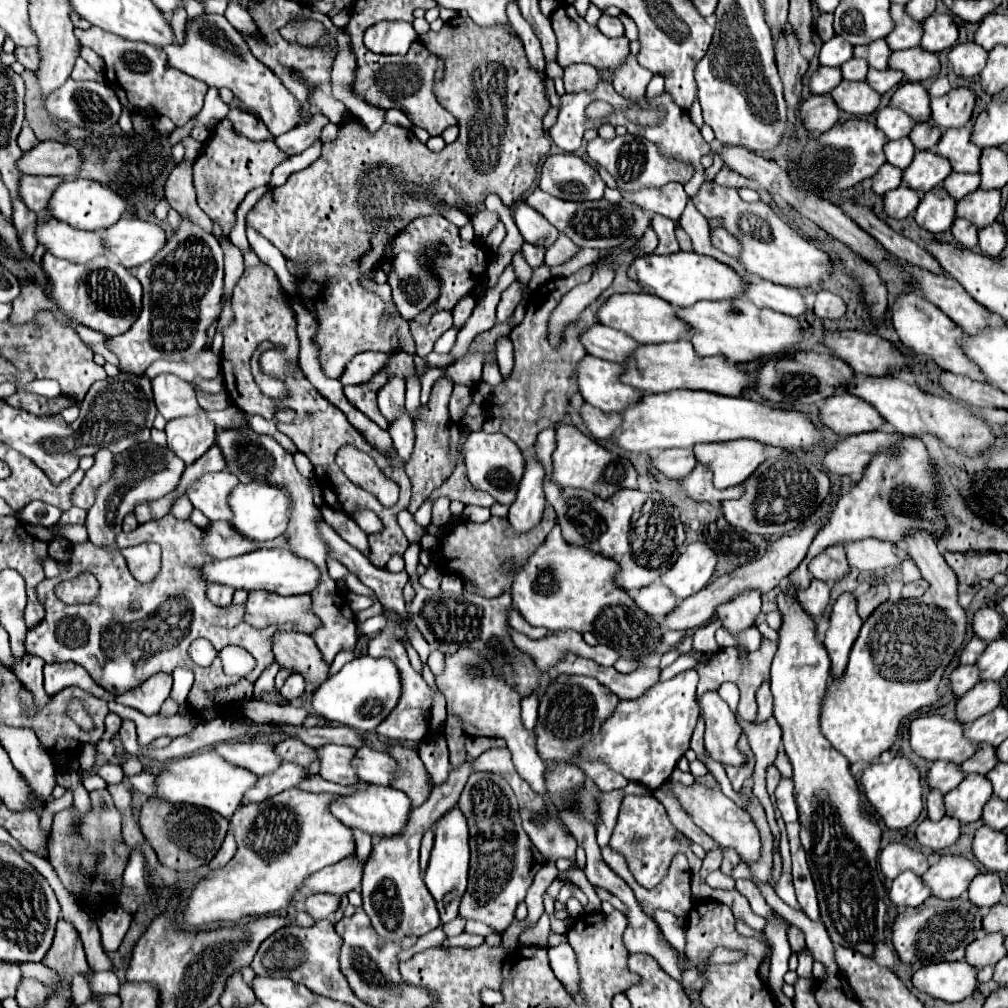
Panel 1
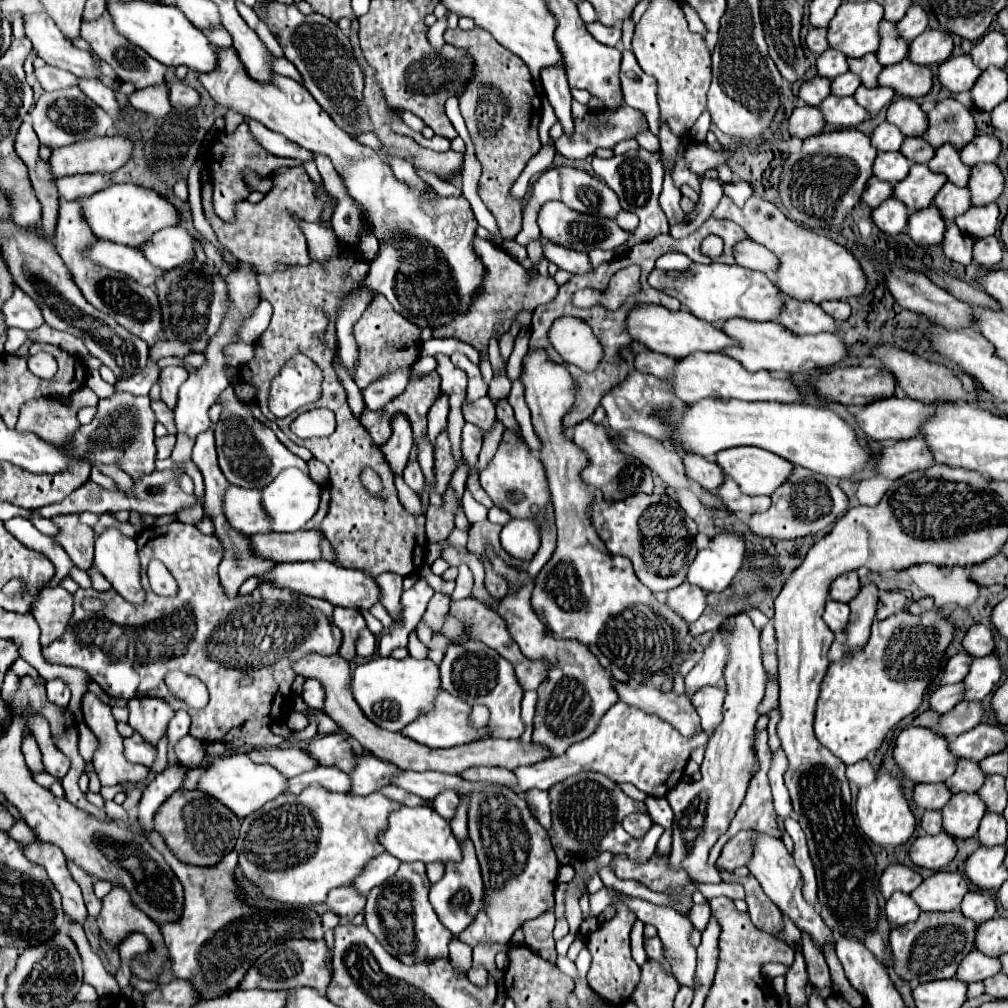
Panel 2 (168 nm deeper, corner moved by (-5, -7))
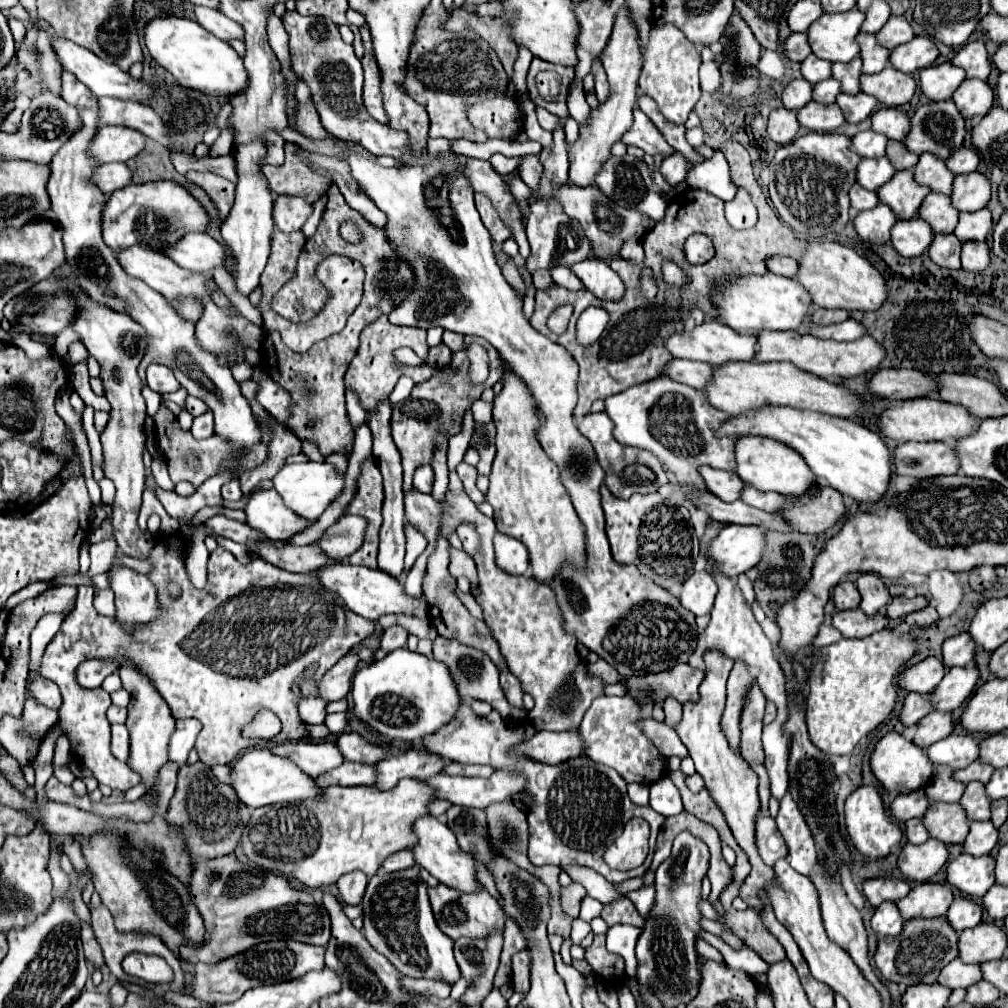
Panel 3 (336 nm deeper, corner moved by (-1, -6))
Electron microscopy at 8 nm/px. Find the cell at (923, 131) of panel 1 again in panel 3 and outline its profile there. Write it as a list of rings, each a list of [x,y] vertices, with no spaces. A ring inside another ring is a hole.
[[[889,142],[887,144],[887,158],[889,158],[891,166],[895,166],[895,170],[911,170],[919,160],[917,154],[911,154],[905,150],[903,142]]]

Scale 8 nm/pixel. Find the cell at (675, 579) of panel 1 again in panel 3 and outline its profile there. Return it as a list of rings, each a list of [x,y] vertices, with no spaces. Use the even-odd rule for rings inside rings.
[[[727,524],[709,546],[709,560],[727,576],[739,576],[759,564],[767,542],[759,526]]]

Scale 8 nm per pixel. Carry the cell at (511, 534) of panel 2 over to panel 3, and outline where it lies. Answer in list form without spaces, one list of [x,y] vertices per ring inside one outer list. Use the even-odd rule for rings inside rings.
[[[495,534],[495,564],[507,574],[525,574],[529,568],[529,554],[523,542],[505,534]]]

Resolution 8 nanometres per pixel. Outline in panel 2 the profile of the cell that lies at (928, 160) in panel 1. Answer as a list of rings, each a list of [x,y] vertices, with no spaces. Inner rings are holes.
[[[911,165],[909,175],[895,183],[895,197],[905,203],[911,211],[923,209],[933,203],[939,189],[947,183],[947,177],[933,173],[927,165]]]

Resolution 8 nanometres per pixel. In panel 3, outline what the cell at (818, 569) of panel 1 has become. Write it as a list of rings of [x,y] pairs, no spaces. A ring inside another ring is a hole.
[[[843,580],[835,586],[833,590],[833,602],[837,606],[837,610],[853,610],[861,604],[861,594],[857,590],[855,582]]]

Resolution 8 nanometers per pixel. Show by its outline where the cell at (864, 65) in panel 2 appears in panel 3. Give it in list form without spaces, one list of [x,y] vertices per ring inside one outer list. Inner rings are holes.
[[[853,58],[847,64],[833,64],[833,74],[841,82],[841,92],[857,94],[859,92],[859,76],[861,76],[861,58]]]

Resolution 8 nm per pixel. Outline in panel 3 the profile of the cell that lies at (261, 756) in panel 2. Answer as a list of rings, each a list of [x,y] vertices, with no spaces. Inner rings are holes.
[[[297,740],[297,742],[277,744],[273,748],[273,752],[291,758],[309,776],[321,776],[327,770],[333,770],[335,766],[343,764],[343,758],[341,758],[339,748],[335,746],[335,742],[313,744],[313,742]]]

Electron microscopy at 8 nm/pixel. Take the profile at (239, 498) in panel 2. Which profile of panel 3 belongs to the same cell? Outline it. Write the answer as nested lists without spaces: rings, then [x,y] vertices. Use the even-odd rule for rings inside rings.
[[[273,488],[255,492],[245,512],[247,524],[261,530],[271,540],[287,540],[311,526],[311,522],[283,506],[283,500],[279,500],[279,494]]]

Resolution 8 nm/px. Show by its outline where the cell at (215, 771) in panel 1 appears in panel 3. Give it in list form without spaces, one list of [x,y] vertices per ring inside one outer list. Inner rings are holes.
[[[251,748],[233,764],[233,790],[239,800],[251,808],[277,804],[277,802],[297,802],[297,800],[323,800],[323,790],[317,782],[299,770],[289,758],[273,754],[269,748]]]

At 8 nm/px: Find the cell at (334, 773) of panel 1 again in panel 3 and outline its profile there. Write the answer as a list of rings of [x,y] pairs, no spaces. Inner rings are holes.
[[[413,748],[405,754],[389,756],[377,762],[375,786],[379,790],[387,790],[387,788],[393,788],[401,778],[427,780],[433,774],[439,774],[443,766],[445,766],[445,760],[439,758],[439,754],[431,754],[431,750],[425,750],[425,748]]]

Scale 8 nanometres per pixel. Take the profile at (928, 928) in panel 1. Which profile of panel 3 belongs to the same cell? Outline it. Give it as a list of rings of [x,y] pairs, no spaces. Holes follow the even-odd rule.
[[[945,916],[941,918],[915,918],[907,920],[903,924],[901,934],[895,938],[883,938],[879,940],[877,952],[875,952],[875,966],[883,974],[885,980],[913,986],[913,984],[933,984],[951,960],[957,958],[957,940],[959,934],[949,926]]]

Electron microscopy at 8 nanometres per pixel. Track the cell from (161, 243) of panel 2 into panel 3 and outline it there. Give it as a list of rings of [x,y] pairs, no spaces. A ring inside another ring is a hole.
[[[193,232],[185,234],[175,246],[167,248],[165,254],[175,260],[181,268],[193,270],[193,272],[213,272],[219,266],[225,266],[225,248],[211,238],[209,234]]]

